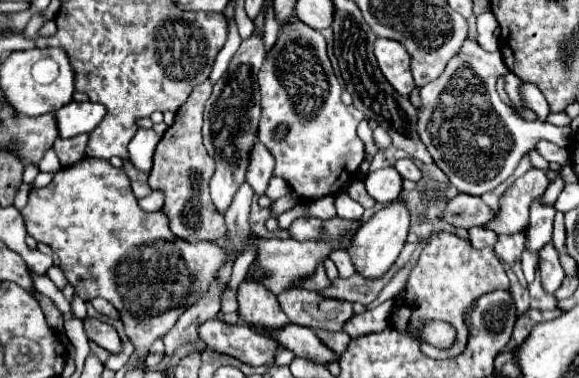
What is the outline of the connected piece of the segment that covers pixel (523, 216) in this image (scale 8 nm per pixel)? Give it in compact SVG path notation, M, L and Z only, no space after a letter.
M529 169L525 175L515 179L515 183L499 197L497 219L487 225L487 229L497 235L523 233L529 227L529 205L533 199L541 197L549 185L545 171Z

